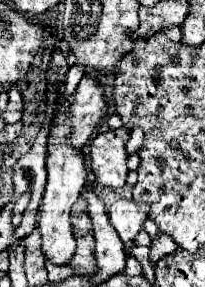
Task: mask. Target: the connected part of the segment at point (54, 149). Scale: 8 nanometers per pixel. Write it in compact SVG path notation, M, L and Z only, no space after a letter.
M61 92L61 106L55 112L55 122L51 122L51 154L47 154L47 190L43 194L41 212L39 212L39 232L43 236L43 252L45 256L61 266L67 264L75 254L75 236L71 230L71 206L79 198L85 182L87 168L85 156L81 150L75 150L71 142L67 142L67 134L71 134L71 126L67 126L67 110L69 98Z

